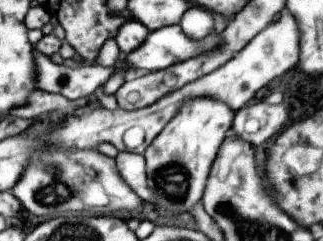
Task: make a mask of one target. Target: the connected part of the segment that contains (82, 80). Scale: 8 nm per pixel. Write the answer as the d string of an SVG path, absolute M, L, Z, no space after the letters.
M33 48L36 85L40 91L57 93L68 100L89 96L116 72L116 68L99 65L78 65L68 68L53 64Z

